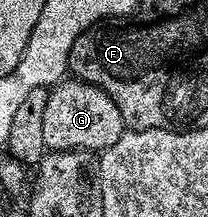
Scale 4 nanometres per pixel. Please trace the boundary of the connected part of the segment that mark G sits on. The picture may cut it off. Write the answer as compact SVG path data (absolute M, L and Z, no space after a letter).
M62 79L49 89L43 114L43 143L46 150L104 151L119 143L126 131L119 107L111 103L111 95L104 93L99 86L76 79Z

